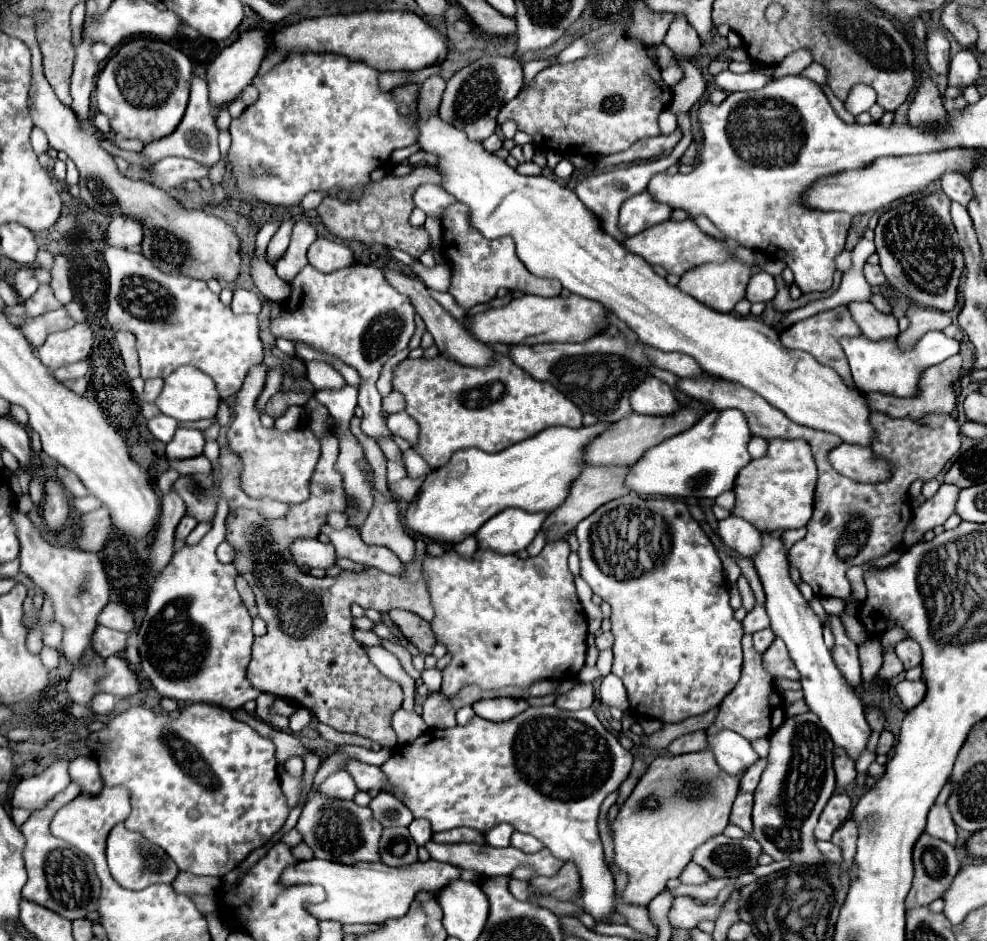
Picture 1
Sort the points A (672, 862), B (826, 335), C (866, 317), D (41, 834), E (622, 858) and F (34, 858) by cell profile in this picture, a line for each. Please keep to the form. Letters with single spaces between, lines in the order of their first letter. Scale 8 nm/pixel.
A E
B
C
D F

